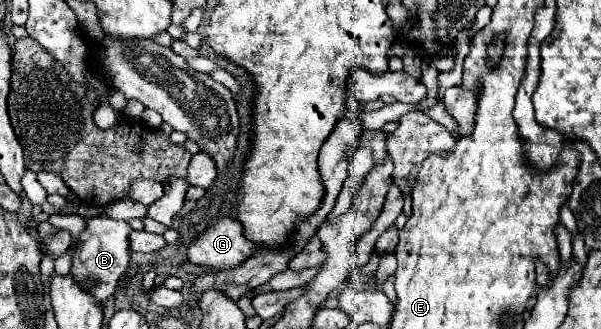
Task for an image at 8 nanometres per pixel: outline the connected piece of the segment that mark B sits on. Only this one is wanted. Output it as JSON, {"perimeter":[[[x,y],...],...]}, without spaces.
{"perimeter":[[[105,215],[85,217],[85,223],[87,223],[87,227],[79,235],[75,255],[71,259],[71,275],[85,291],[89,291],[95,297],[97,305],[105,307],[105,303],[115,293],[119,277],[127,269],[129,253],[131,253],[129,251],[129,233],[133,229],[129,227],[127,221],[113,221],[113,219],[107,219]]]}

